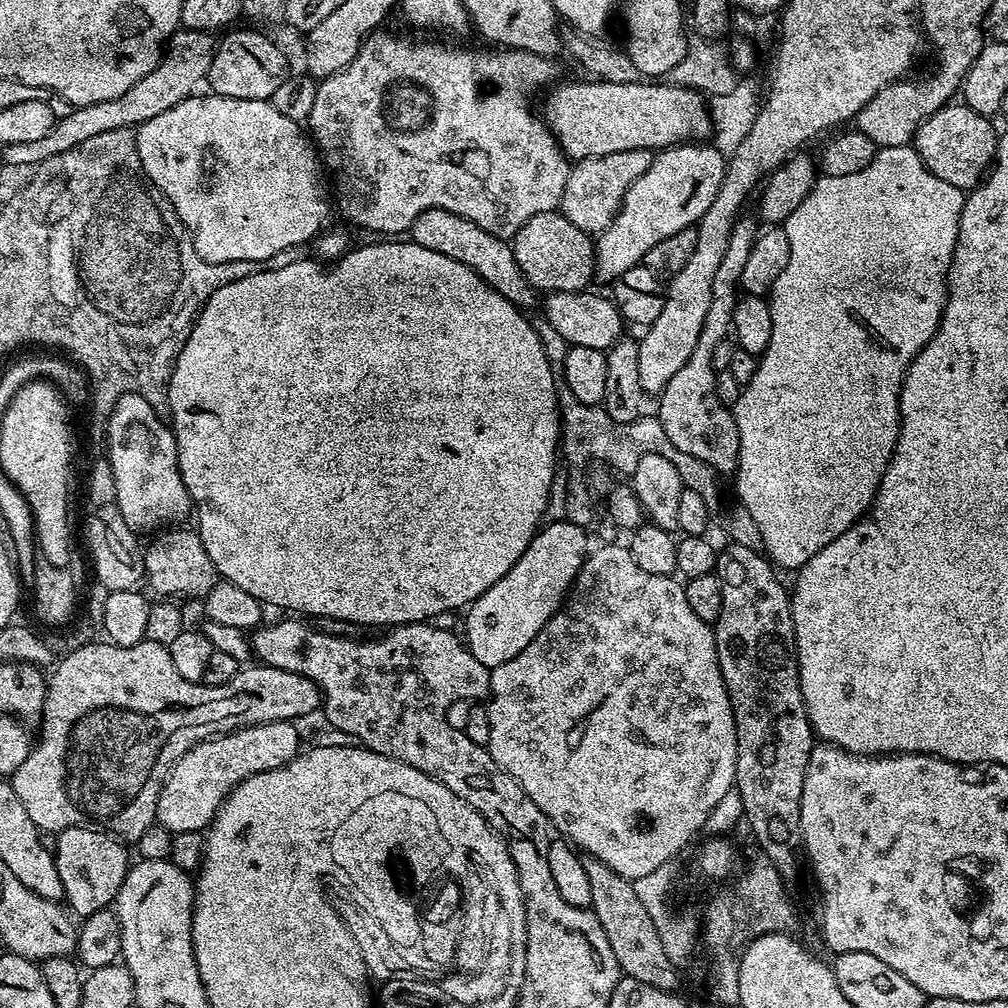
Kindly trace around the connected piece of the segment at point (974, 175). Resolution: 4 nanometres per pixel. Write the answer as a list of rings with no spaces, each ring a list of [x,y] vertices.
[[[949,102],[918,126],[914,137],[916,153],[942,182],[971,190],[985,179],[996,159],[998,131],[992,123],[989,117],[970,110],[963,102]]]

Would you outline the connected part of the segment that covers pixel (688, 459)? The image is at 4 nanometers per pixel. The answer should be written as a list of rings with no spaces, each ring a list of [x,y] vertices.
[[[564,383],[557,385],[556,398],[560,406],[560,454],[568,466],[568,486],[566,488],[566,498],[564,500],[563,517],[570,521],[572,525],[589,527],[594,516],[590,494],[585,478],[578,474],[578,469],[589,462],[590,457],[606,462],[616,471],[630,476],[634,472],[638,461],[645,454],[659,454],[662,458],[667,458],[678,469],[679,477],[685,488],[696,494],[700,494],[706,504],[708,512],[719,513],[720,494],[718,492],[718,473],[714,469],[702,462],[701,459],[694,458],[678,450],[666,435],[666,430],[662,427],[662,422],[657,415],[647,416],[642,414],[638,419],[625,426],[609,421],[608,414],[603,405],[580,403],[574,398],[570,388]]]

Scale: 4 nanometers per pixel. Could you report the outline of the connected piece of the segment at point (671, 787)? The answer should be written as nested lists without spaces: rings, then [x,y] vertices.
[[[623,543],[604,544],[597,552],[596,549],[589,551],[588,559],[572,583],[572,591],[552,615],[550,622],[538,630],[534,642],[530,642],[522,654],[510,658],[510,662],[502,662],[502,666],[491,669],[491,673],[490,699],[486,704],[490,714],[490,742],[486,745],[490,758],[494,758],[494,762],[498,762],[498,766],[506,770],[506,774],[510,774],[510,778],[514,778],[514,782],[526,790],[526,794],[530,794],[530,802],[542,810],[549,825],[563,839],[581,853],[606,862],[610,870],[628,880],[642,878],[658,870],[658,866],[675,861],[675,856],[700,831],[705,831],[714,806],[718,806],[726,793],[733,791],[738,738],[730,698],[718,666],[713,625],[702,622],[702,618],[690,610],[684,584],[675,575],[649,574],[647,570],[641,570]]]

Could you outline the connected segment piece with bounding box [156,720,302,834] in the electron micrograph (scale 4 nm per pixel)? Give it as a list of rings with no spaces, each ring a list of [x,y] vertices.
[[[291,720],[255,724],[209,736],[176,760],[163,790],[158,794],[156,823],[173,834],[204,832],[215,818],[216,811],[224,805],[229,792],[254,774],[286,766],[286,762],[293,760],[301,748],[298,730],[294,730]]]

